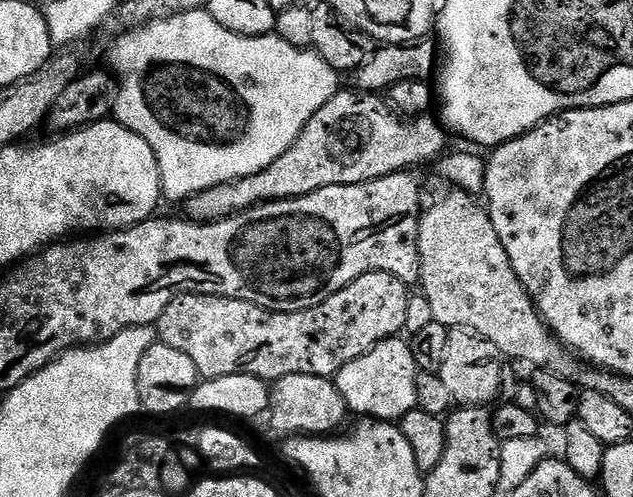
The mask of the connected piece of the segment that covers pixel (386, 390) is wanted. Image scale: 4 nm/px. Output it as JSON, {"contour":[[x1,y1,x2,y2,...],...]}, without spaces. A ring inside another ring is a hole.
{"contour":[[395,337,380,341,364,357,348,361,344,369,333,376,335,389,344,397,347,412,374,421,400,421,418,406,416,381,419,369,412,357,412,349,405,338]]}

